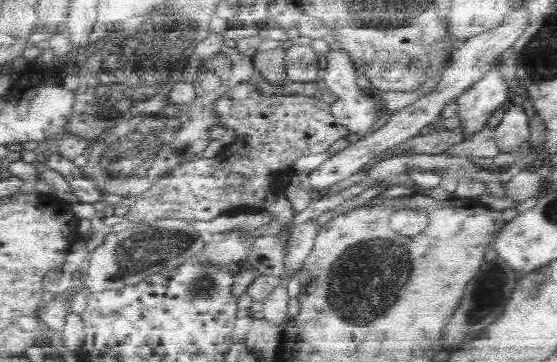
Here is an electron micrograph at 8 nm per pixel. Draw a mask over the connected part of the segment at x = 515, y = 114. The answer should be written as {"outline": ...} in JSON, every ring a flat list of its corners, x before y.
{"outline":[[510,105,495,127,495,138,502,152,512,152,529,139,530,117,522,105]]}

